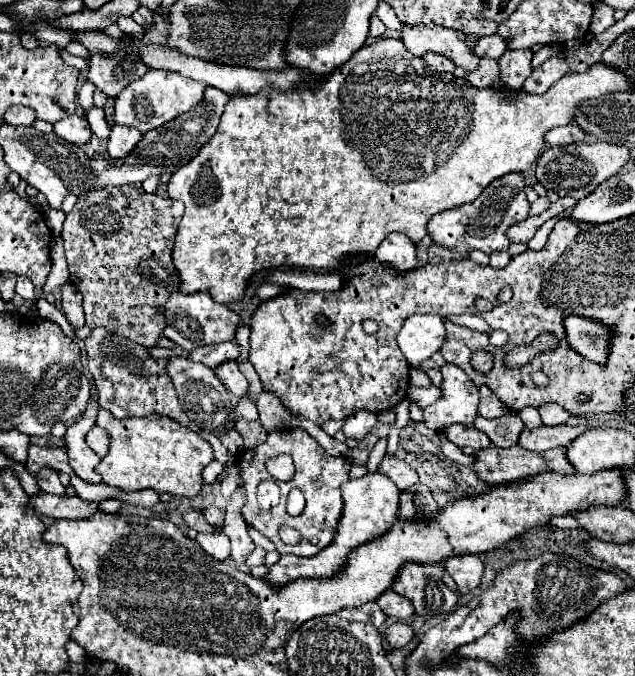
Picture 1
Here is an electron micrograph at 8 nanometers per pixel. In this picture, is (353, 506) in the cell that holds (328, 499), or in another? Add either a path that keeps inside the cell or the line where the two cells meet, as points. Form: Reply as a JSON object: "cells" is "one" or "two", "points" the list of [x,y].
{"cells":"two","points":[[281,555],[295,554],[300,558],[312,557],[334,541],[343,512],[341,487],[349,479]]}

